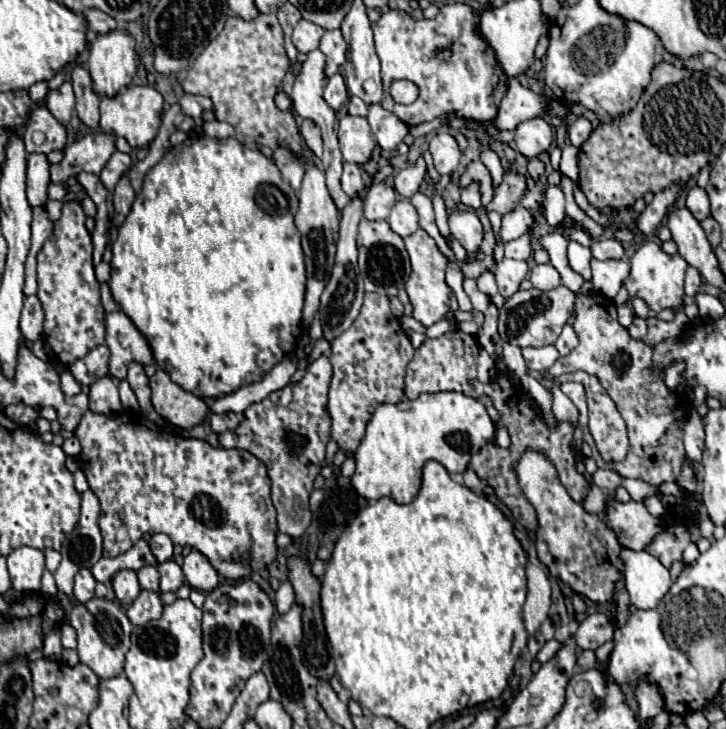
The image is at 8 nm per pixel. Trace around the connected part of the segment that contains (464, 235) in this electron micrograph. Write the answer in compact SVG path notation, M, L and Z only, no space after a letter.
M453 212L449 216L451 234L467 250L467 260L475 260L483 242L483 226L479 218L471 212Z

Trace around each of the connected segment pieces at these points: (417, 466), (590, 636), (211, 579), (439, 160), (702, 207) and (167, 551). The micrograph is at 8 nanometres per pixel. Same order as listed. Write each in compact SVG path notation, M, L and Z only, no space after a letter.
M435 392L421 394L417 400L403 400L399 404L381 404L373 412L367 434L355 454L353 488L367 500L379 500L383 496L393 498L397 504L409 504L421 488L421 470L427 460L441 462L449 474L463 474L473 454L477 454L487 442L495 442L495 426L487 410L463 392Z
M597 612L581 620L573 638L581 650L597 650L601 644L613 638L613 630L615 626L613 622L609 622L609 616Z
M191 550L185 560L183 560L183 574L187 578L187 582L201 592L211 592L217 584L219 584L219 574L217 570L213 570L213 566L209 564L209 560L199 552L199 550Z
M441 130L429 138L429 152L433 154L439 174L453 174L461 160L461 150L451 132Z
M693 186L689 188L687 196L685 196L685 206L687 210L701 222L709 216L709 198L707 198L707 192L699 186Z
M153 534L149 540L149 546L151 546L157 562L165 562L173 556L173 544L167 534Z

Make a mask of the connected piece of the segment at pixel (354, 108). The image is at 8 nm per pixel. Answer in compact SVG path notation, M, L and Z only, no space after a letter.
M351 96L348 105L347 105L348 113L353 116L367 116L367 106L365 106L364 102L361 102L360 98Z

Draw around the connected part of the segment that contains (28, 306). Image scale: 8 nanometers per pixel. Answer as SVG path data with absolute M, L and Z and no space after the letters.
M27 296L21 312L21 334L27 342L43 338L43 308L37 296Z

